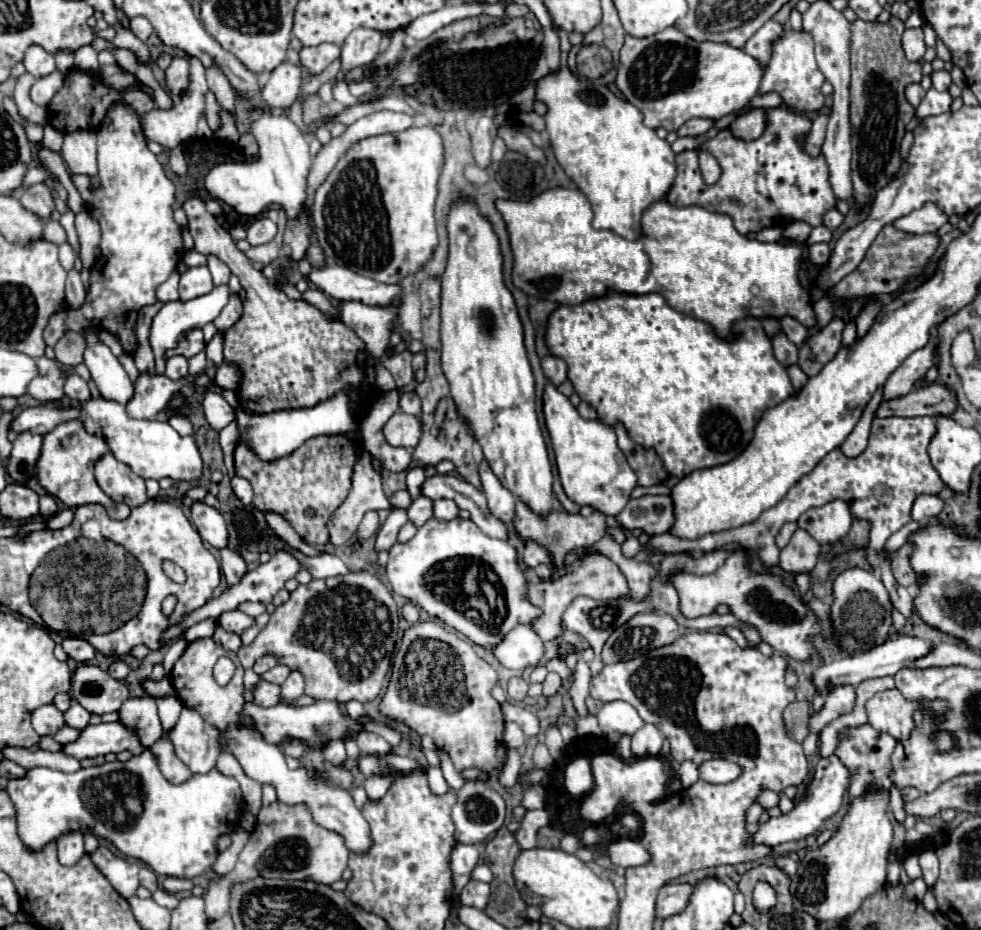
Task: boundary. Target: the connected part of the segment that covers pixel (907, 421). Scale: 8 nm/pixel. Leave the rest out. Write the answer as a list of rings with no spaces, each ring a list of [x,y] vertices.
[[[918,416],[918,418],[874,418],[872,420],[872,432],[870,432],[870,444],[868,448],[856,456],[848,458],[842,454],[840,448],[834,448],[828,452],[812,472],[804,474],[792,488],[790,492],[770,510],[762,512],[754,522],[744,524],[734,530],[724,530],[716,534],[702,536],[698,540],[682,540],[672,534],[658,534],[648,540],[648,544],[642,546],[642,552],[646,554],[678,554],[678,552],[712,552],[714,548],[724,548],[730,544],[738,544],[742,548],[754,550],[764,564],[764,568],[772,568],[778,564],[778,546],[776,546],[776,534],[786,522],[796,522],[802,512],[806,512],[812,506],[824,506],[832,500],[846,498],[850,506],[852,518],[866,518],[870,522],[870,544],[866,548],[868,562],[874,566],[874,570],[880,572],[880,578],[884,586],[890,592],[890,600],[894,608],[904,616],[912,616],[912,596],[910,592],[896,584],[888,556],[880,556],[878,552],[882,550],[884,542],[900,530],[904,524],[912,520],[910,510],[912,504],[918,496],[922,494],[940,494],[944,488],[944,482],[940,474],[934,470],[930,456],[928,456],[928,444],[932,436],[936,434],[936,422],[932,416]]]

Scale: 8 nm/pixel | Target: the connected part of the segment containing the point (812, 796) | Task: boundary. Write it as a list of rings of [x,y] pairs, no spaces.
[[[832,754],[828,758],[820,758],[816,772],[814,772],[814,780],[808,784],[806,796],[788,814],[770,818],[766,824],[760,824],[758,832],[754,834],[754,842],[766,844],[766,846],[776,846],[782,842],[802,840],[810,834],[816,834],[820,830],[820,824],[824,820],[832,818],[842,808],[842,796],[846,794],[850,782],[852,782],[852,772],[842,764],[842,760],[836,754]]]

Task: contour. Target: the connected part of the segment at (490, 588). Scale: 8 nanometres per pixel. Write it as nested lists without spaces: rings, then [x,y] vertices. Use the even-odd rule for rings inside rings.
[[[430,518],[424,526],[418,528],[414,538],[410,538],[404,544],[394,544],[394,548],[390,550],[386,572],[388,582],[396,594],[428,610],[430,616],[462,632],[466,638],[470,638],[474,644],[482,648],[498,646],[498,642],[502,642],[512,628],[516,628],[518,624],[532,624],[536,618],[542,616],[542,610],[528,602],[528,582],[524,570],[518,564],[516,548],[502,540],[490,540],[472,520],[454,518],[450,522],[440,522],[436,518]],[[486,566],[490,566],[498,574],[496,584],[486,582]]]

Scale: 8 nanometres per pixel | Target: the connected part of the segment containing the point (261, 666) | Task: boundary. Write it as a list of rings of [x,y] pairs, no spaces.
[[[262,656],[262,658],[254,664],[252,670],[254,670],[258,676],[262,676],[266,670],[270,670],[270,668],[276,666],[276,664],[278,664],[278,658],[276,658],[276,656]]]

